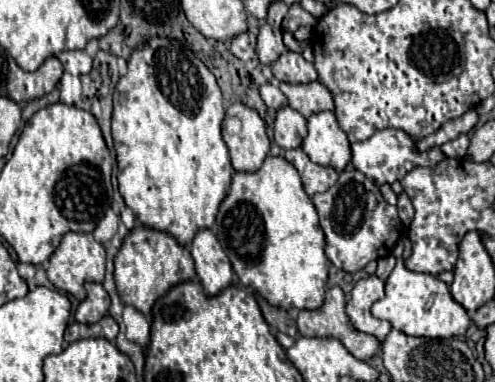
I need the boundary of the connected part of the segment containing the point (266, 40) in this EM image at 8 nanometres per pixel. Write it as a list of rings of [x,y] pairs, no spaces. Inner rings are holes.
[[[266,23],[258,32],[256,54],[262,64],[272,64],[287,48],[283,42],[282,30]]]

